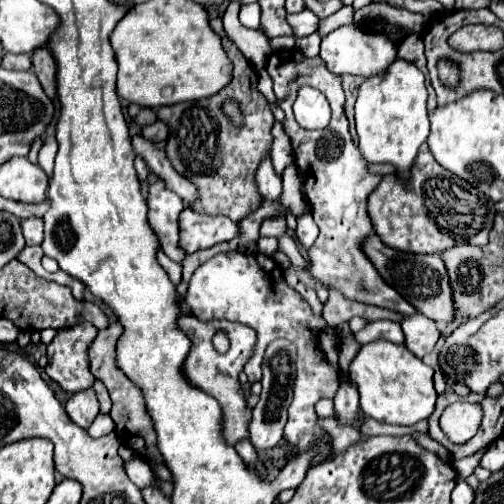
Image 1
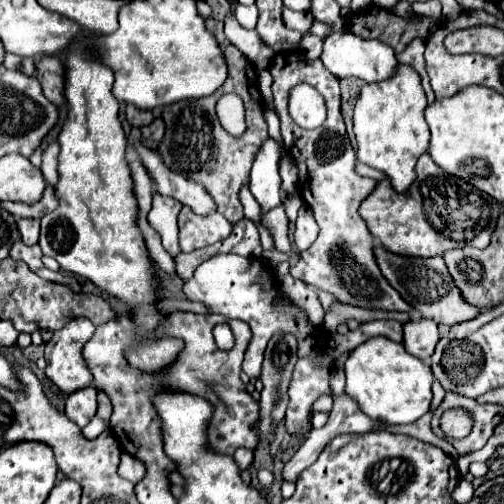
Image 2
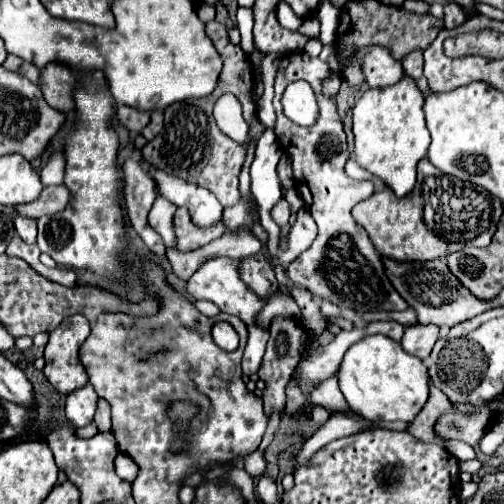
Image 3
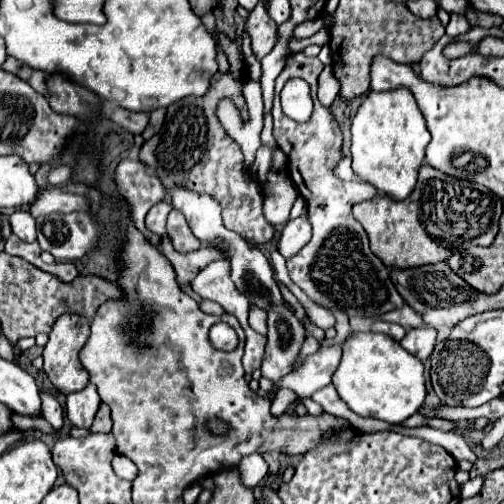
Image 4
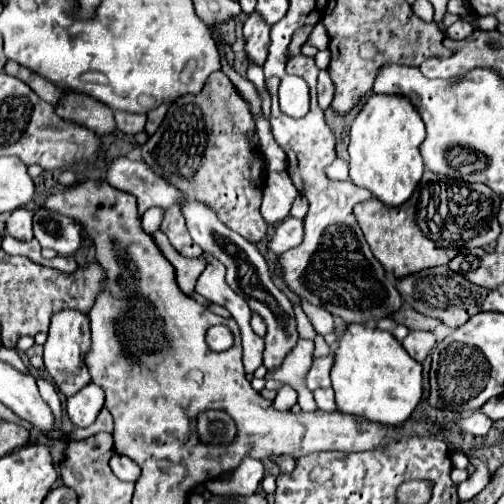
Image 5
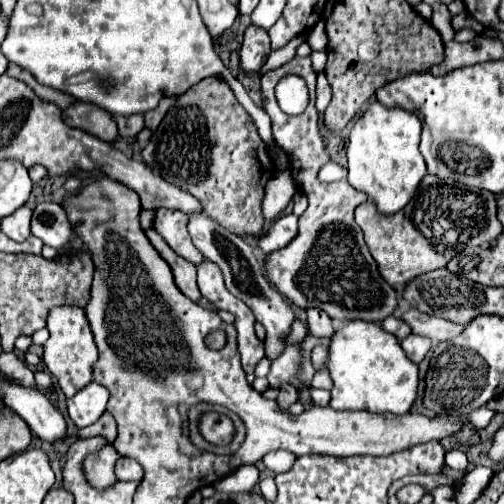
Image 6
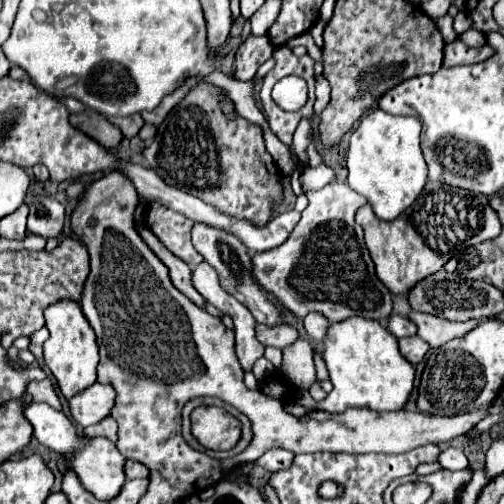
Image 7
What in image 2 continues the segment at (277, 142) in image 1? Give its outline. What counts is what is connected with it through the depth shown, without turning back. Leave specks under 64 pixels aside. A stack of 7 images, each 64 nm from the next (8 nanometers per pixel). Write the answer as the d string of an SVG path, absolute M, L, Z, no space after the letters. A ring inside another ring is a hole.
M266 102L266 110L264 110L264 118L266 118L266 124L268 124L268 130L270 130L270 136L278 142L278 144L282 144L282 140L280 140L280 122L278 122L278 116L276 116L276 112L272 112L270 110L270 106L268 106L268 102Z

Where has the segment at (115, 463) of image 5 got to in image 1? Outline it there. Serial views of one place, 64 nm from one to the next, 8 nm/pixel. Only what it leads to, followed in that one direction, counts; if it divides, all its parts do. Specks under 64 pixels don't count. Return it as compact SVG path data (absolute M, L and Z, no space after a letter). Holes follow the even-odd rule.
M128 460L124 462L124 472L126 476L138 486L138 488L144 488L144 486L150 486L154 484L154 474L150 470L150 466L144 462L144 460Z

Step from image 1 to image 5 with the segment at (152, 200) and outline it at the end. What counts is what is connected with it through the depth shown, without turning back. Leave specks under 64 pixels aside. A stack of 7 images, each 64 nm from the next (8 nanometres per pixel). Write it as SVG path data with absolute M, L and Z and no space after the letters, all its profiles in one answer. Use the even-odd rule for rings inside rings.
M150 208L150 210L146 210L141 217L141 225L144 228L144 232L148 232L148 234L152 234L152 232L156 232L158 228L160 228L160 220L162 220L162 208Z

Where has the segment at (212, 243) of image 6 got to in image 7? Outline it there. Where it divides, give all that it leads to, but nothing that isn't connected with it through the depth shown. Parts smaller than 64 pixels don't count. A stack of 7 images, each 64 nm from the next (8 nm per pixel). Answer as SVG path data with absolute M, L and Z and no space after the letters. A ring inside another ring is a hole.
M194 224L194 228L192 228L192 244L204 256L204 260L208 264L212 264L212 268L216 268L222 288L228 294L232 294L238 302L242 302L252 312L252 316L256 318L256 322L262 322L262 324L268 324L268 326L280 324L284 312L282 312L280 306L276 306L270 300L270 296L266 292L260 292L260 288L256 288L256 282L252 282L250 256L246 252L246 248L240 244L240 240L236 240L232 234L208 228L204 224Z

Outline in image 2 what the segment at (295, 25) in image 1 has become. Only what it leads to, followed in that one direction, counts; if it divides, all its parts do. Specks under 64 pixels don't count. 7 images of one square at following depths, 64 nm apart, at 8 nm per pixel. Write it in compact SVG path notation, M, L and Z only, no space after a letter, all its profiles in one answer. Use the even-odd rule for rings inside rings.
M284 6L282 10L282 20L290 30L298 30L298 32L308 32L312 26L312 14L310 12L294 12L290 8Z

